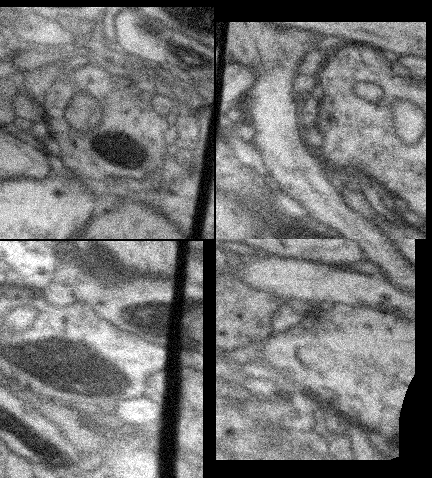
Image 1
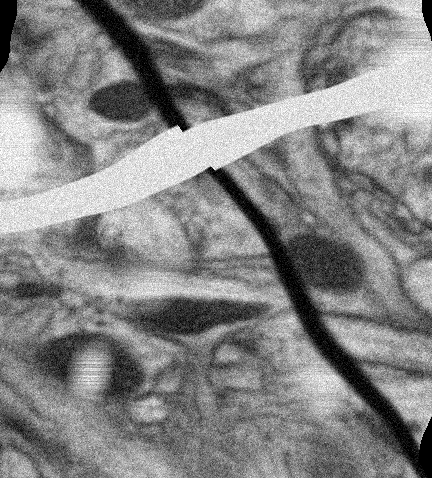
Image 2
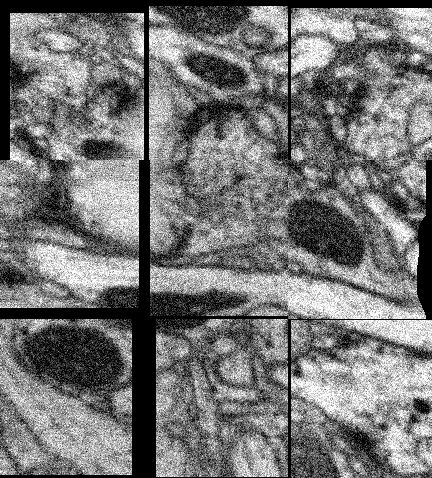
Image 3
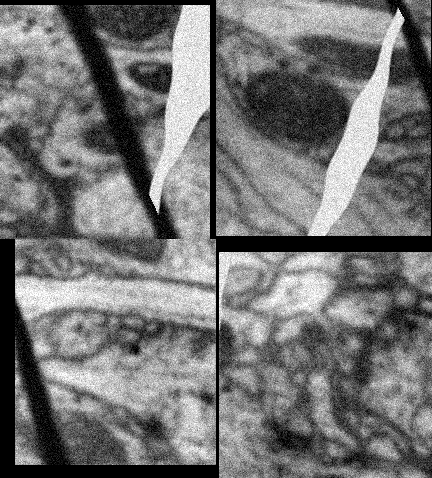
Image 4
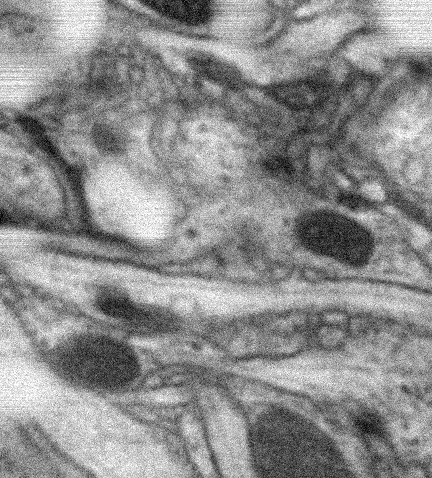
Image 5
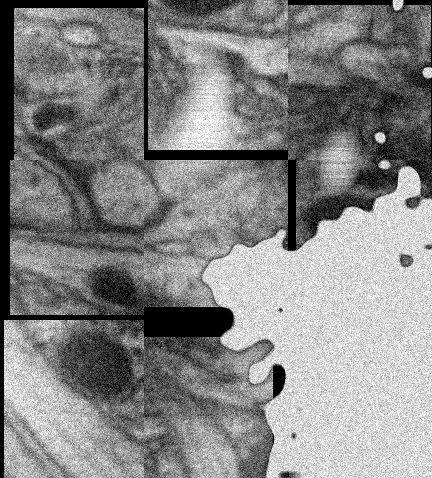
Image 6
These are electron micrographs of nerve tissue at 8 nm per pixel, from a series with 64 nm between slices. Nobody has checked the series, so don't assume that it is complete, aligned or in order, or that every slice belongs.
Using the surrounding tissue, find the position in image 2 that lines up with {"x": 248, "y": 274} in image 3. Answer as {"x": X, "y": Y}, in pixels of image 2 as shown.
{"x": 265, "y": 285}

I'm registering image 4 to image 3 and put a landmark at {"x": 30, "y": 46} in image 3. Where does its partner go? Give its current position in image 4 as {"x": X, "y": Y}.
{"x": 39, "y": 27}

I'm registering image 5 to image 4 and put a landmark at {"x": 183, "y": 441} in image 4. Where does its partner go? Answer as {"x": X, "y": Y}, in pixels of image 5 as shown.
{"x": 401, "y": 439}

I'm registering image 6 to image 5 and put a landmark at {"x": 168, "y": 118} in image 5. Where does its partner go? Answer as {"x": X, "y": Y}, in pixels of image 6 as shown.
{"x": 175, "y": 107}

